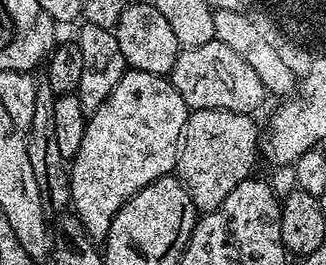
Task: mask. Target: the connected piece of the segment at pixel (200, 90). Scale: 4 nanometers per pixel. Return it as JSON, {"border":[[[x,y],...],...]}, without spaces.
{"border":[[[219,40],[204,42],[204,46],[182,48],[168,79],[172,86],[176,86],[180,98],[184,98],[187,109],[190,110],[228,110],[229,112],[254,114],[261,106],[262,99],[267,99],[268,96],[266,87],[260,82],[256,70],[252,70],[252,66],[248,66],[248,62],[244,62],[244,58],[240,58],[240,54],[236,54],[236,50],[224,46],[224,42]]]}

